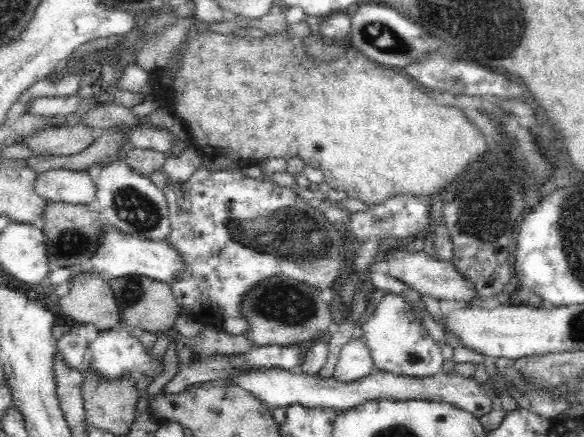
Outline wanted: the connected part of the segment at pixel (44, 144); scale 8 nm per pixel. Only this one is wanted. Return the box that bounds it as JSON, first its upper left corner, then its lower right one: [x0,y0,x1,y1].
[23,123,95,155]

